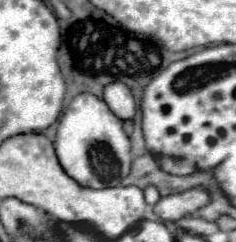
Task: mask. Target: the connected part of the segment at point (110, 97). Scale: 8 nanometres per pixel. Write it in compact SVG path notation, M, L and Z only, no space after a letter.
M109 83L109 87L105 87L105 91L103 91L103 101L119 119L123 119L123 121L133 119L135 99L133 99L129 87L125 87L125 83Z

